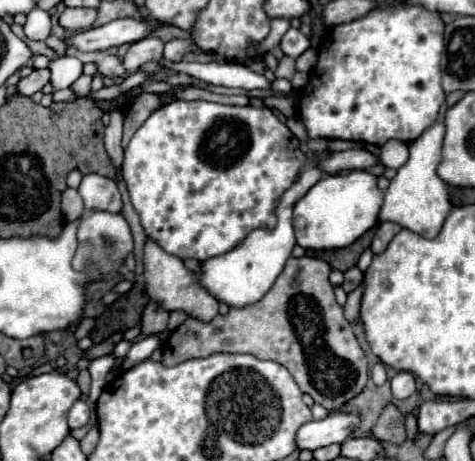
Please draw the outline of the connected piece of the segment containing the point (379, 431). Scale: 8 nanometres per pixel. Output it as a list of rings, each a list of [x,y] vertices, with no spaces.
[[[387,404],[381,412],[381,416],[377,418],[375,426],[373,426],[373,436],[381,442],[393,442],[393,444],[401,444],[405,440],[405,414],[399,412],[399,408],[395,404]]]

